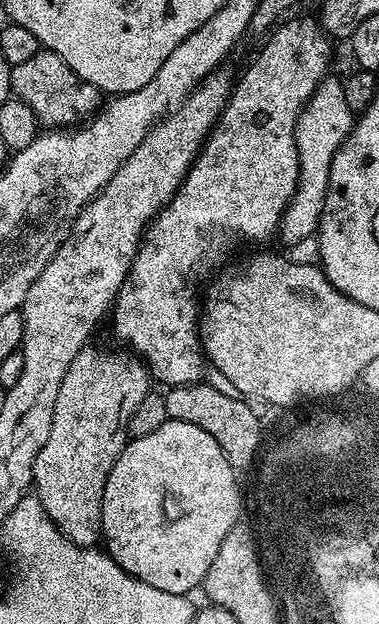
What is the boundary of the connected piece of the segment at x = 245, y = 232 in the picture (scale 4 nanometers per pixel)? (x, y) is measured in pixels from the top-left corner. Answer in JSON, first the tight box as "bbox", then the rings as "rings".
{"bbox":[110,18,332,387],"rings":[[[285,18],[267,36],[266,42],[261,46],[260,52],[256,55],[256,60],[244,71],[244,76],[235,80],[232,94],[228,103],[224,107],[220,120],[212,126],[212,131],[208,134],[208,140],[196,154],[196,159],[192,163],[192,168],[186,173],[182,185],[174,193],[172,200],[157,213],[148,224],[148,230],[144,232],[143,240],[139,251],[136,252],[131,269],[128,270],[126,281],[122,289],[116,294],[116,301],[112,304],[110,320],[112,319],[112,331],[124,343],[129,343],[131,350],[142,360],[148,368],[151,378],[156,379],[168,387],[177,387],[183,383],[198,383],[205,378],[204,367],[206,368],[206,356],[202,350],[200,342],[200,328],[198,326],[198,299],[196,295],[196,282],[200,275],[208,275],[224,259],[224,254],[228,251],[232,239],[268,239],[275,236],[280,230],[280,218],[284,215],[284,210],[288,208],[288,202],[294,197],[296,186],[300,180],[300,162],[298,161],[298,149],[296,148],[296,122],[300,116],[300,111],[308,103],[308,98],[316,91],[316,86],[329,74],[328,66],[332,63],[332,47],[329,36],[324,34],[324,28],[320,26],[315,18],[313,19],[290,19]]]}

